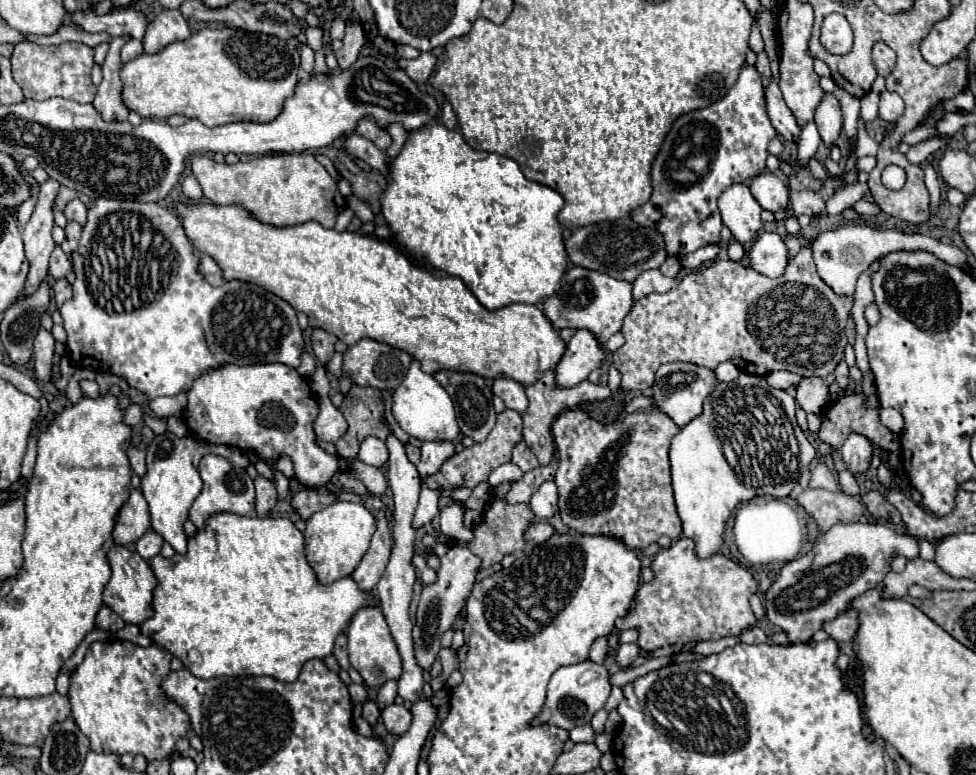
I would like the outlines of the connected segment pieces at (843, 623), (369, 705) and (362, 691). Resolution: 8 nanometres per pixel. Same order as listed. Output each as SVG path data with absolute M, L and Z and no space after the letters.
M844 611L840 613L834 621L824 623L824 631L830 635L834 641L852 641L854 633L858 629L858 621L856 621L856 611Z
M366 701L366 703L362 705L362 717L364 717L370 725L376 725L376 721L378 721L378 717L380 717L378 705L376 705L374 701Z
M350 683L350 685L348 685L348 689L350 689L350 697L352 697L352 701L354 701L354 703L362 703L362 701L366 701L366 699L368 699L368 691L366 691L366 687L364 687L364 685Z

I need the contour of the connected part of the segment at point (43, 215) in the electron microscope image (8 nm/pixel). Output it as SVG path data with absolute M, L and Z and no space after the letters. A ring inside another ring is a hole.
M48 179L44 185L40 185L36 209L22 231L24 251L26 251L26 259L30 263L30 273L28 273L28 279L24 285L24 289L26 289L24 297L30 297L32 293L36 293L42 279L48 277L48 259L54 249L54 241L50 235L52 227L54 227L52 205L54 205L58 187L60 187L60 183L54 179Z

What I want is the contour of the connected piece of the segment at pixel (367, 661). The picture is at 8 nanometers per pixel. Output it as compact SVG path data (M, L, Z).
M364 605L360 607L354 617L350 619L348 625L348 655L350 655L350 665L362 675L364 683L370 687L380 687L388 679L398 679L402 673L402 663L400 663L400 653L398 647L390 635L390 629L386 625L384 613L380 605Z

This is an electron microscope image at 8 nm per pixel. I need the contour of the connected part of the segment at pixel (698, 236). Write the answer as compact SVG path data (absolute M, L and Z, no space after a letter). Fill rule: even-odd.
M744 65L736 85L730 89L730 93L724 99L712 103L710 107L680 115L672 123L672 129L668 131L652 163L652 197L648 199L648 203L636 207L630 213L632 221L636 221L638 225L656 229L664 237L664 247L666 247L668 257L682 257L704 245L718 243L722 219L720 219L716 201L720 193L732 183L744 183L756 177L758 173L766 171L768 143L774 137L776 137L776 129L772 127L768 113L764 109L764 91L762 91L760 75L756 67Z

